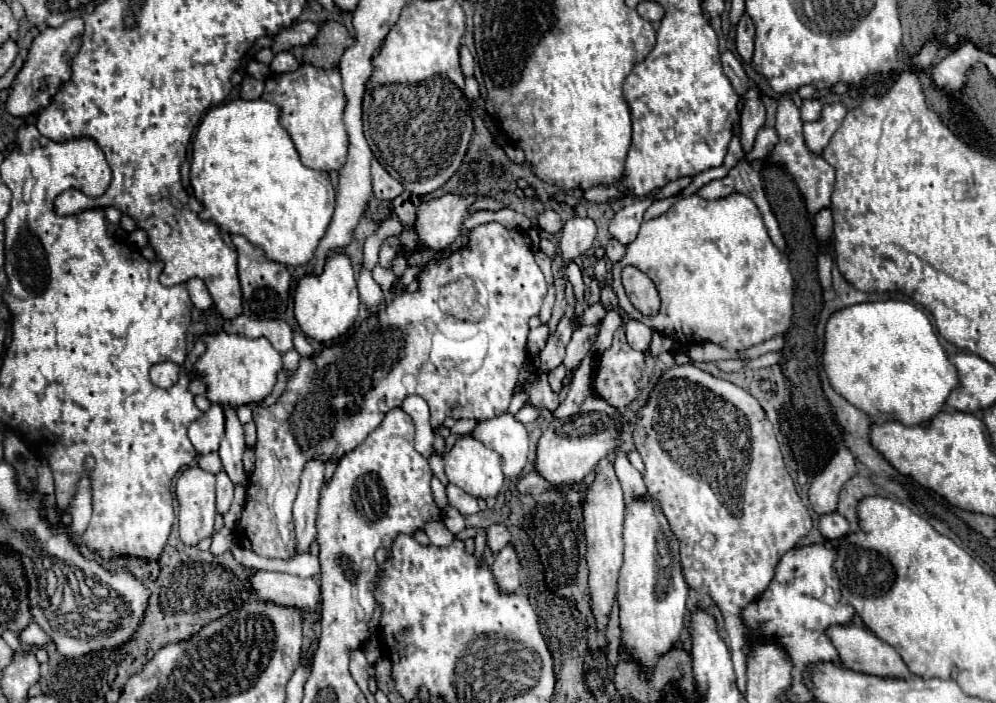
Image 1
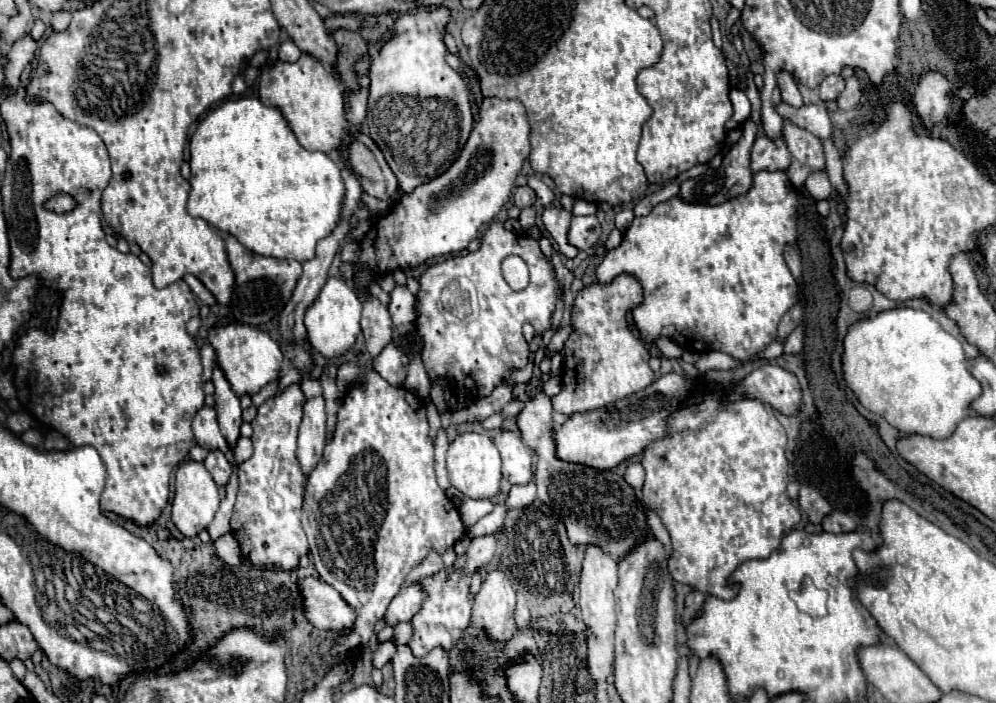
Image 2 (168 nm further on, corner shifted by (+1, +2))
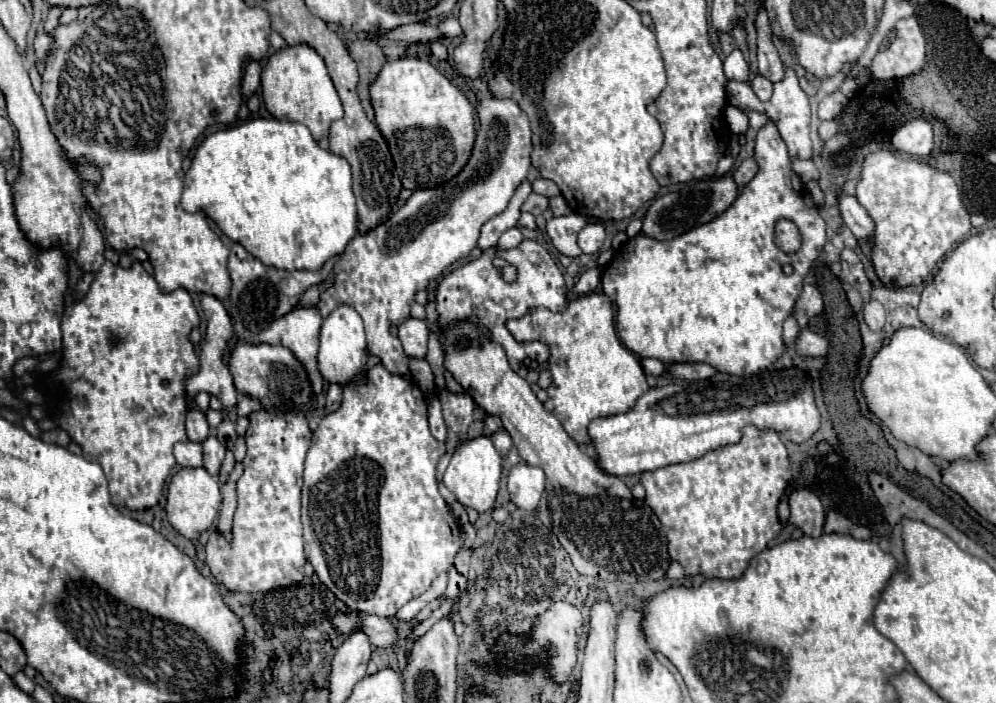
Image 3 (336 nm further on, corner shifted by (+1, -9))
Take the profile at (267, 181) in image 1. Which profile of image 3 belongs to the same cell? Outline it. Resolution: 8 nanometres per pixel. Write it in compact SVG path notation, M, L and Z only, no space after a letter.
M250 118L246 122L240 122L238 126L230 126L226 130L210 134L198 146L196 156L192 160L192 166L186 172L180 206L186 212L198 212L198 210L206 212L212 220L216 220L216 224L222 228L222 232L230 240L242 244L254 258L258 258L266 266L274 266L274 268L282 268L282 270L320 270L326 260L330 260L332 256L338 256L338 254L344 252L346 244L356 234L356 226L358 226L356 198L354 198L354 192L352 192L352 172L350 172L350 164L346 162L346 158L342 158L342 156L338 156L338 154L334 154L330 150L324 150L312 138L310 130L304 124L288 122L288 120L276 120L276 118Z

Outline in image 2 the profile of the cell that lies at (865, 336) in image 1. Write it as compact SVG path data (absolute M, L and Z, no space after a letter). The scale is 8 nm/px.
M898 307L880 311L876 317L864 317L850 325L842 353L844 383L856 399L872 413L884 417L900 433L918 433L932 439L946 439L956 425L970 415L970 403L980 395L980 383L968 371L968 359L956 337L948 335L926 311Z

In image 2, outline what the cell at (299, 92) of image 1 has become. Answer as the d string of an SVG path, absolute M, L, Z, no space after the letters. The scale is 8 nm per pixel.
M302 55L296 63L276 61L272 69L262 71L258 81L258 95L262 103L268 107L282 107L282 115L286 115L298 143L302 143L308 151L330 153L342 147L342 137L346 133L342 93L344 87L340 81L310 55Z

